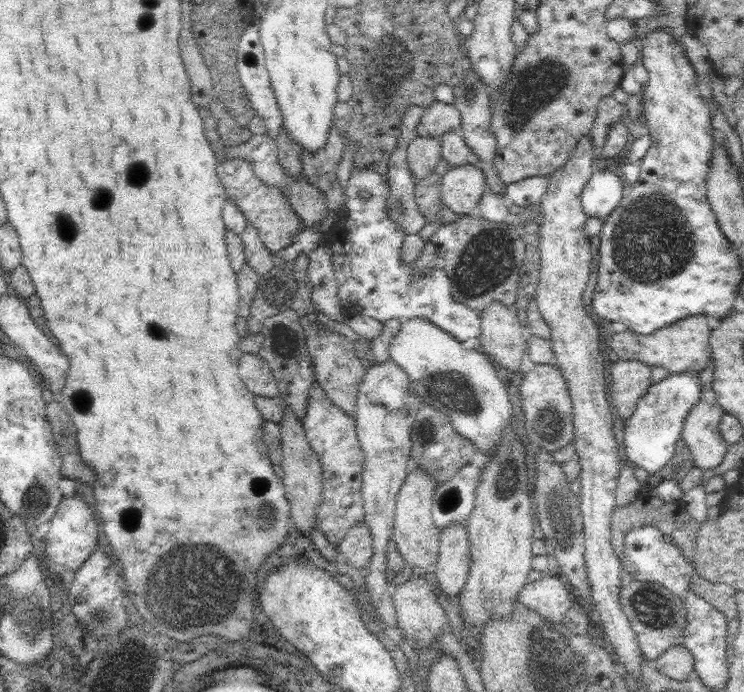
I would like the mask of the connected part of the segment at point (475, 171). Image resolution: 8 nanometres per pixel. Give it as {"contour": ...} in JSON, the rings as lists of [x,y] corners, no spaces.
{"contour":[[[473,164],[451,166],[439,184],[443,204],[457,216],[469,214],[487,192],[487,180],[483,170]]]}

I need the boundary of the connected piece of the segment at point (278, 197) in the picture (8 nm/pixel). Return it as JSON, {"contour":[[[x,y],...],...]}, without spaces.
{"contour":[[[227,158],[227,162],[217,162],[215,174],[227,194],[227,198],[231,202],[235,202],[241,210],[241,214],[247,218],[249,224],[253,224],[257,228],[257,234],[263,242],[263,246],[279,256],[281,250],[285,250],[291,244],[291,236],[297,230],[297,226],[301,224],[297,212],[291,208],[291,204],[287,202],[287,198],[283,198],[283,192],[275,186],[265,186],[253,172],[253,164],[249,164],[243,158]]]}

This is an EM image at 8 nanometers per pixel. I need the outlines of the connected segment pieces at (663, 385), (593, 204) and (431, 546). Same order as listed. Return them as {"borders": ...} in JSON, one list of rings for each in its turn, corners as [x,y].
{"borders":[[[[669,372],[665,380],[659,384],[651,384],[645,394],[637,400],[635,412],[631,418],[625,420],[623,428],[623,450],[631,464],[647,470],[649,474],[659,472],[671,456],[675,456],[675,442],[681,440],[681,428],[687,420],[689,410],[693,404],[699,402],[701,386],[699,386],[699,372]]],[[[615,170],[593,172],[581,192],[581,206],[587,218],[593,216],[599,220],[607,220],[625,194],[623,184],[623,178]]],[[[415,470],[407,474],[405,482],[399,488],[397,502],[395,502],[395,518],[393,518],[393,530],[391,540],[395,542],[395,550],[399,556],[403,556],[403,562],[415,568],[425,568],[429,564],[437,564],[439,556],[439,530],[433,524],[431,516],[431,504],[433,504],[433,490],[435,484],[429,480],[429,476],[423,470]]]]}

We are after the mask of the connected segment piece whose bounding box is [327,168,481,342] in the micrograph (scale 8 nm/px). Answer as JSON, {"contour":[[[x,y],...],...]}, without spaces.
{"contour":[[[353,168],[353,172],[349,172],[345,186],[345,206],[339,208],[339,222],[327,232],[343,314],[363,314],[375,318],[381,324],[391,318],[403,324],[421,316],[459,342],[479,338],[481,316],[451,298],[451,280],[447,278],[445,270],[425,268],[421,274],[413,274],[415,262],[401,262],[399,252],[405,232],[399,224],[395,224],[395,220],[391,220],[391,216],[387,216],[387,198],[389,188],[385,174],[379,176],[379,172],[367,168]]]}

